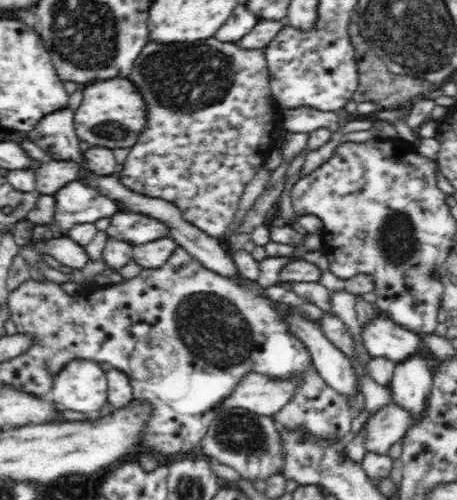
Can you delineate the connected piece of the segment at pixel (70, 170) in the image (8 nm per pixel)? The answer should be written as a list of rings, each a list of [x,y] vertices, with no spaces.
[[[43,161],[37,169],[35,189],[44,195],[53,195],[70,181],[78,180],[80,165],[75,161]]]

